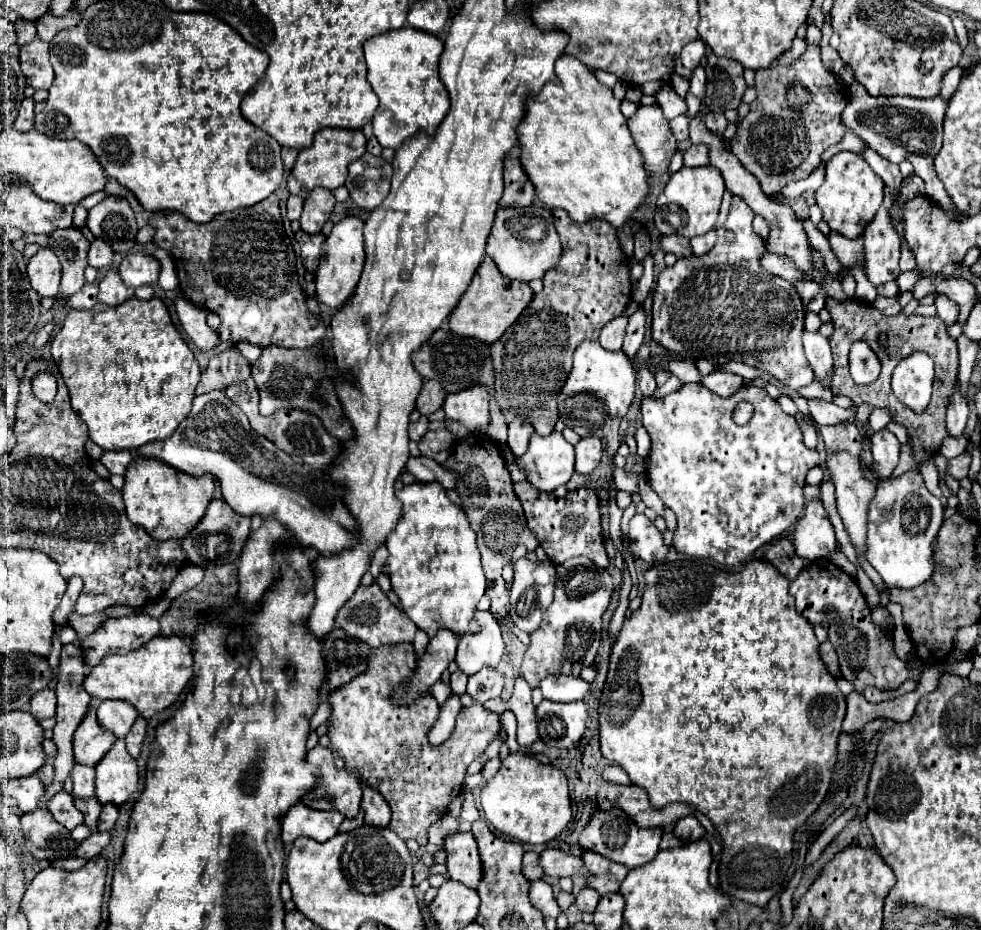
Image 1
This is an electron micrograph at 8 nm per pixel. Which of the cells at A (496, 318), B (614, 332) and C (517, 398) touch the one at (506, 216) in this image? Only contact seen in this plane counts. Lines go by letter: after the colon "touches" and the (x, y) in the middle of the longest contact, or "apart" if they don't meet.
A: touches (504, 273)
B: apart
C: touches (559, 241)

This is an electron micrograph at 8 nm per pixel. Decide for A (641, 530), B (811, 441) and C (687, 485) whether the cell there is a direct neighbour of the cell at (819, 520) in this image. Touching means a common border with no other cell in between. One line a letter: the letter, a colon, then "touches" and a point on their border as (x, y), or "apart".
A: apart
B: apart
C: touches (799, 516)

